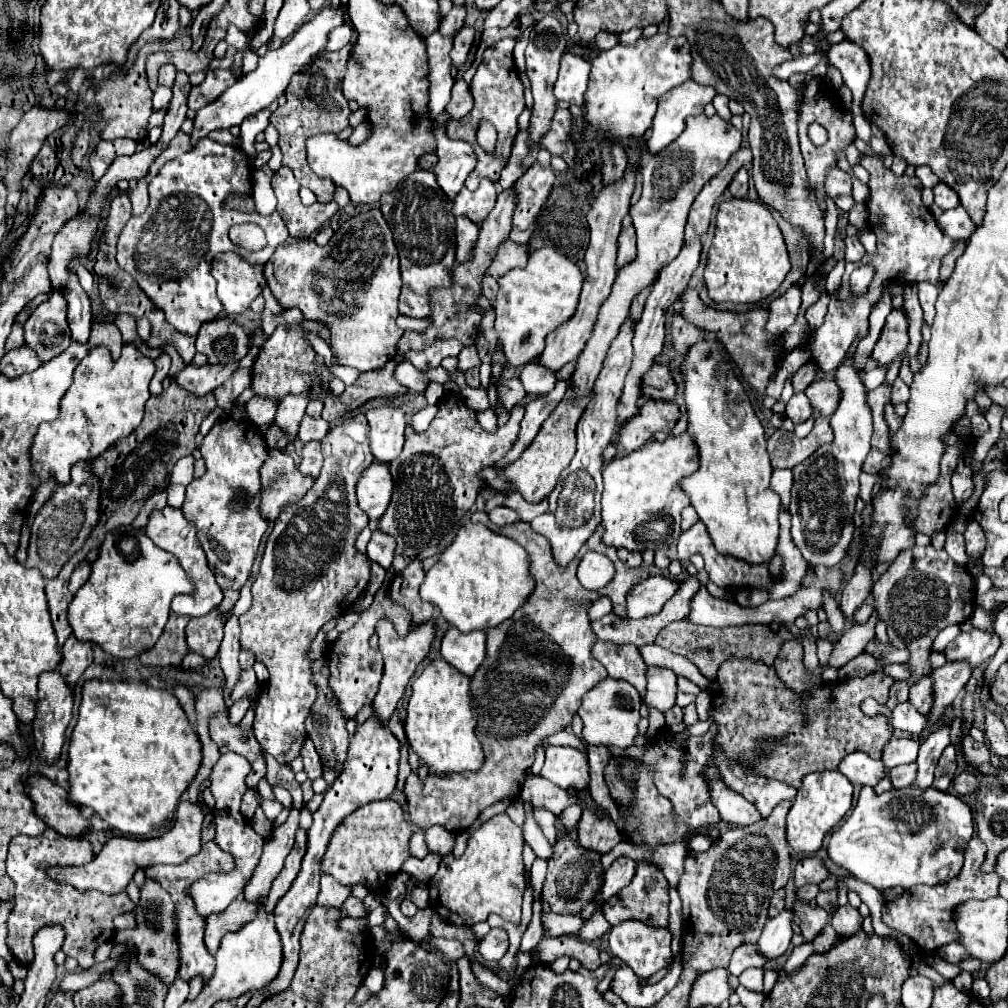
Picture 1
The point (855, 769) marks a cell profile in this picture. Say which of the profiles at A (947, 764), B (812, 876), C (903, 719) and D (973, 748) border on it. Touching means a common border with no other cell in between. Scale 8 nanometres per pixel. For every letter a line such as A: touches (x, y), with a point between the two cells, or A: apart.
A: apart
B: apart
C: apart
D: apart

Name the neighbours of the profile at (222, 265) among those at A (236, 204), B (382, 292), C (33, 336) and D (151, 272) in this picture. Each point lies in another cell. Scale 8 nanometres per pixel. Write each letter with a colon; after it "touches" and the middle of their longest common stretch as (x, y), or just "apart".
A: apart
B: touches (263, 275)
C: apart
D: touches (214, 277)

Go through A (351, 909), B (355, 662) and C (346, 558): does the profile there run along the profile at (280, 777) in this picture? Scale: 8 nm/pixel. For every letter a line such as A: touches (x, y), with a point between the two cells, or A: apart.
A: apart
B: apart
C: touches (274, 757)

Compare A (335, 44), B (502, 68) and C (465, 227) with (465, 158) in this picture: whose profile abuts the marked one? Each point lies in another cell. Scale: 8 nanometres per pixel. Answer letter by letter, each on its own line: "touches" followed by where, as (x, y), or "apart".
A: apart
B: touches (464, 142)
C: apart

